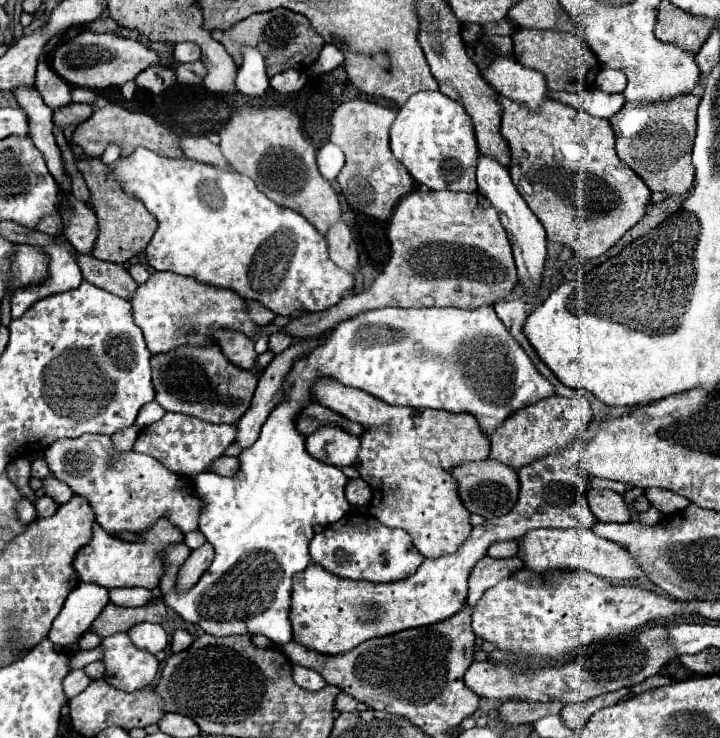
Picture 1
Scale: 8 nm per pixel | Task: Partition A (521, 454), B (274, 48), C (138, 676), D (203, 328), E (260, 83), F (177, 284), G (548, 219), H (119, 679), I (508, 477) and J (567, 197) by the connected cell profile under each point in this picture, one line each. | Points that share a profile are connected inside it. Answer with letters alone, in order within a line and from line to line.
A
B
C H
D F
E
G J
I

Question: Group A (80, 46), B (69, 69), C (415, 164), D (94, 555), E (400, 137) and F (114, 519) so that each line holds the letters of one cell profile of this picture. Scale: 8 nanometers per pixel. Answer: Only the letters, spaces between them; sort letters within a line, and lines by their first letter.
A B
C E
D
F

